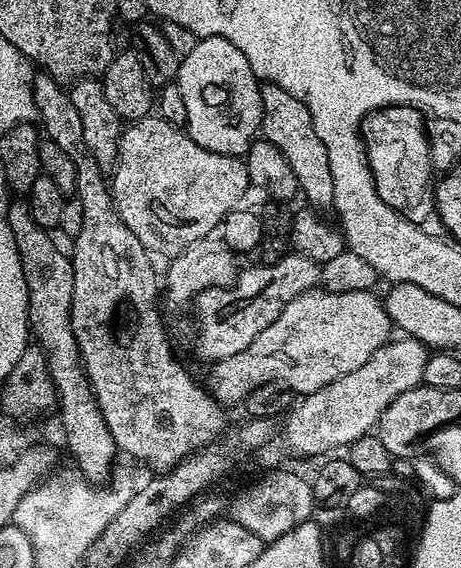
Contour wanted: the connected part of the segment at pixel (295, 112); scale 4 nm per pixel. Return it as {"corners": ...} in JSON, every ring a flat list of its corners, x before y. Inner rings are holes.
{"corners":[[264,83,259,89,263,103,262,139,273,142,281,154,285,154,285,162,293,166,293,174,299,183,299,190,304,200,316,210,327,210,334,205,333,174,329,170,329,154,325,150,325,142,317,138,317,130,313,130,313,118,305,106,305,102,297,102,289,90,281,90,281,86]]}

